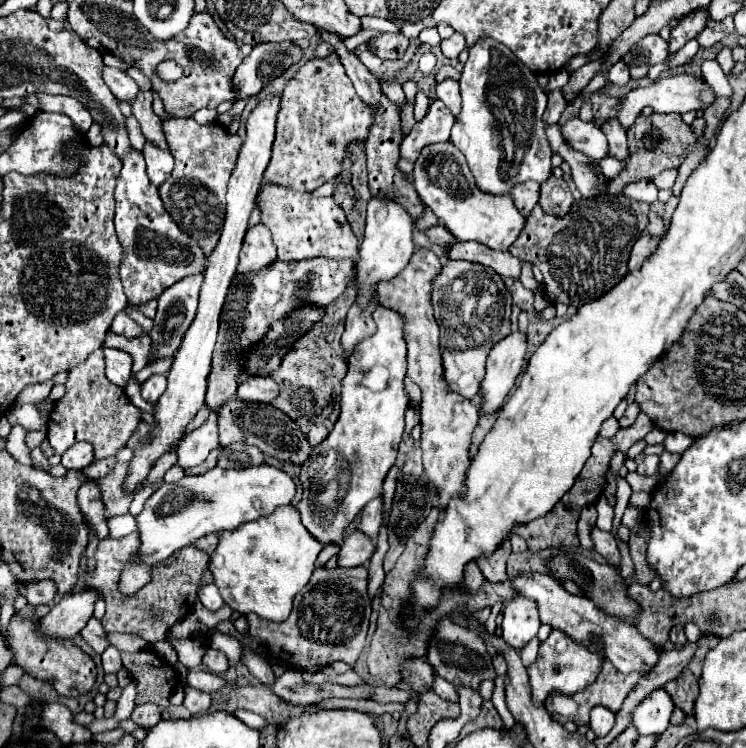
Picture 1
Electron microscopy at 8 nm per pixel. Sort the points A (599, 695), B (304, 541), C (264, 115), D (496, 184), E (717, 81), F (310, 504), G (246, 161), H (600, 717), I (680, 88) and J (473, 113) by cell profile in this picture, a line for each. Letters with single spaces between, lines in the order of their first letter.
A
B
C G
D J
E
F
H
I

